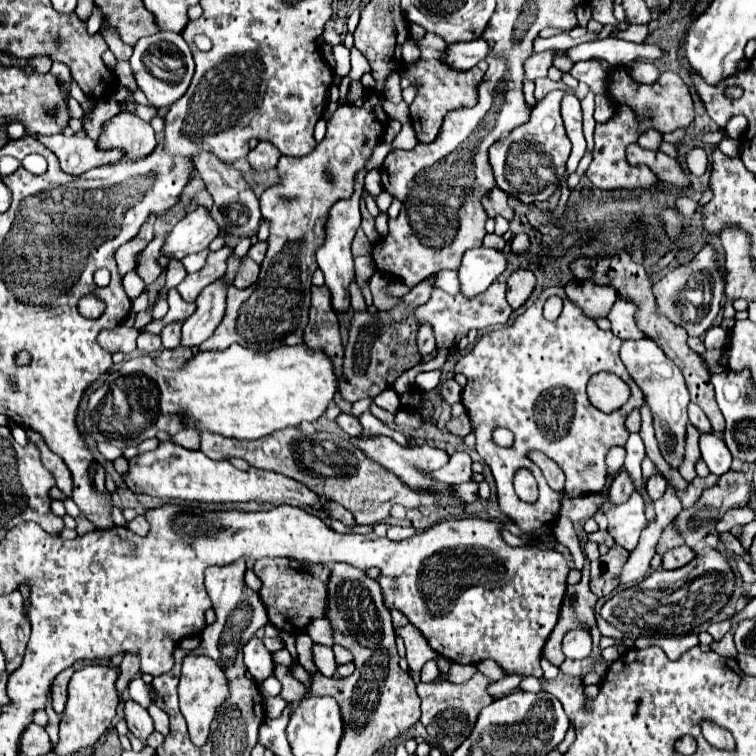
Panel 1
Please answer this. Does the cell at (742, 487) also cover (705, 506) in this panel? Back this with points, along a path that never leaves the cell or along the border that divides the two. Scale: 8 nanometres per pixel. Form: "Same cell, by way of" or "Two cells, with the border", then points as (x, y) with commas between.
Same cell, by way of (723, 492)

